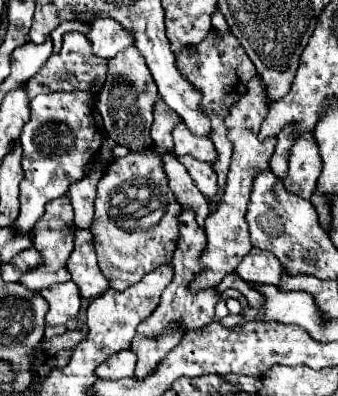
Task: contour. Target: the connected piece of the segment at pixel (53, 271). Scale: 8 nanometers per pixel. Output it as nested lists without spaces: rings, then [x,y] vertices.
[[[57,197],[57,199],[49,201],[45,207],[45,215],[33,227],[33,247],[39,251],[43,261],[37,267],[33,267],[29,273],[23,273],[19,283],[29,287],[29,291],[41,291],[41,289],[49,289],[57,283],[69,281],[69,271],[67,271],[65,263],[73,251],[73,235],[75,235],[75,225],[73,225],[73,207],[71,207],[69,199]]]

